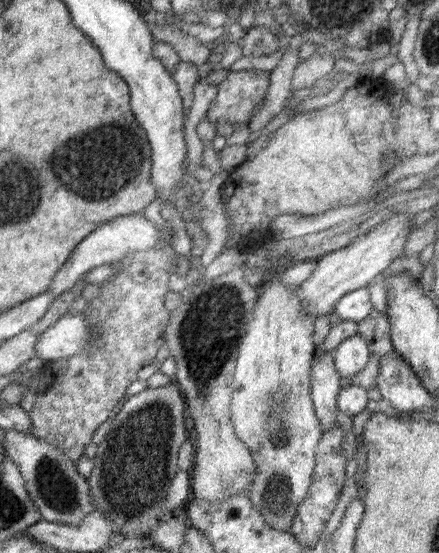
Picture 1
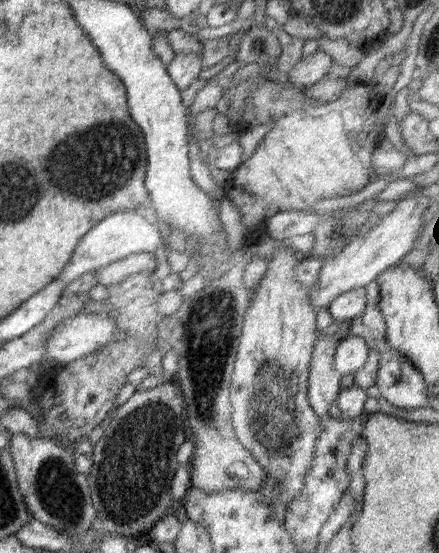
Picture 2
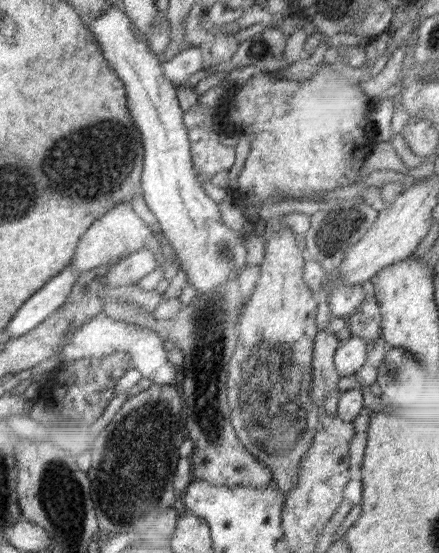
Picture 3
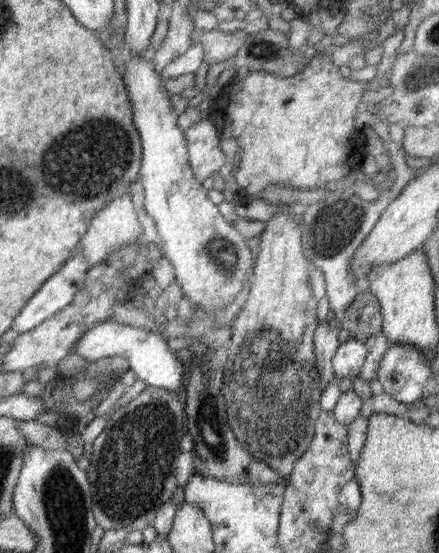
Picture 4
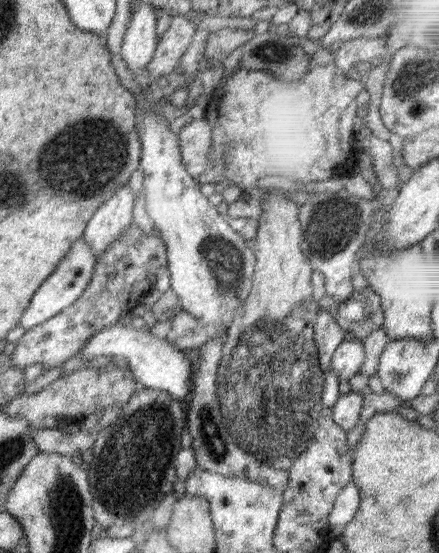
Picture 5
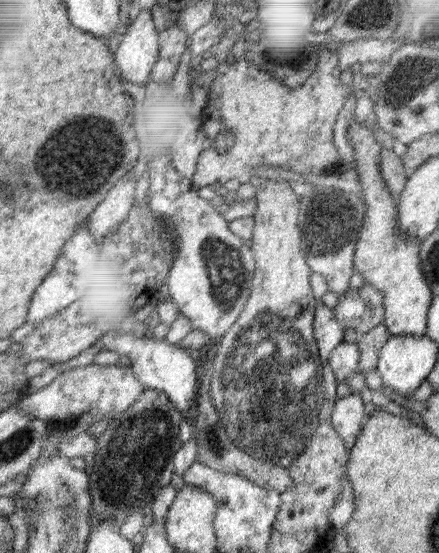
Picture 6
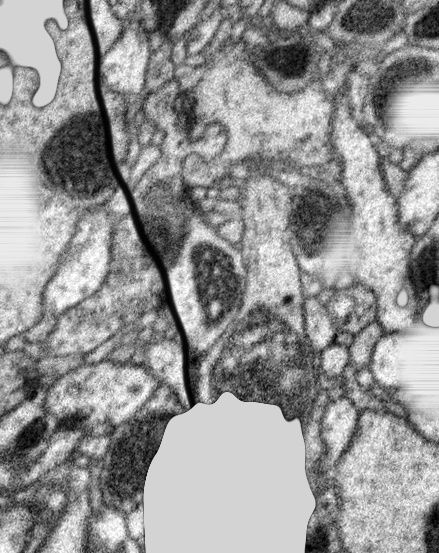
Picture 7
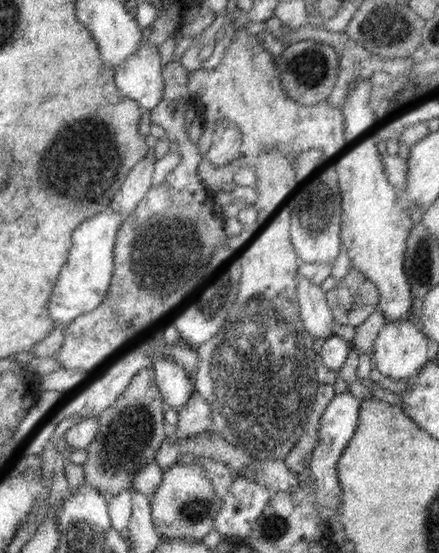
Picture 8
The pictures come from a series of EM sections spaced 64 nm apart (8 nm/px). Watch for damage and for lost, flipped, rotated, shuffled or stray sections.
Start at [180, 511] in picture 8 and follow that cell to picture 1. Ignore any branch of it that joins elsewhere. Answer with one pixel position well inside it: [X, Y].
[197, 552]

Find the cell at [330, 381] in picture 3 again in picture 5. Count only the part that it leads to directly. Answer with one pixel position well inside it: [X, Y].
[329, 336]

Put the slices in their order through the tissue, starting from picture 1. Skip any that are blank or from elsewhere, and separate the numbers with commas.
1, 2, 3, 4, 5, 6, 7, 8

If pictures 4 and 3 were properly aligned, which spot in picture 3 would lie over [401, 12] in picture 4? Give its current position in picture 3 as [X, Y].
[401, 12]

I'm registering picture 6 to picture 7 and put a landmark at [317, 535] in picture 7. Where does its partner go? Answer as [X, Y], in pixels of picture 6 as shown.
[329, 533]

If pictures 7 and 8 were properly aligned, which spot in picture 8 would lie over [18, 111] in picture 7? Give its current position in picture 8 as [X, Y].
[15, 119]

